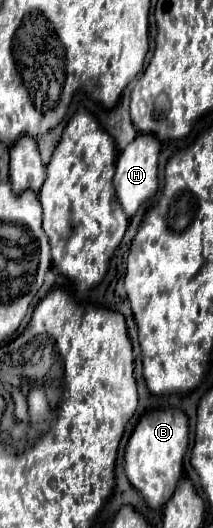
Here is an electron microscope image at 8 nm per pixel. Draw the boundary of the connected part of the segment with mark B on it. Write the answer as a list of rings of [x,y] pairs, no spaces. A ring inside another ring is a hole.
[[[150,412],[144,414],[126,446],[124,472],[130,484],[142,494],[150,508],[162,508],[182,478],[182,460],[188,448],[188,416],[176,412]]]

